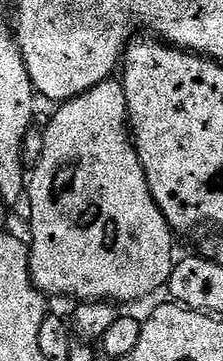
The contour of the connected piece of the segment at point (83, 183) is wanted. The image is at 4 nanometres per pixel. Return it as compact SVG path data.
M111 79L100 83L55 109L58 110L54 118L44 125L44 155L28 177L28 244L34 285L51 298L75 297L78 303L142 301L169 282L176 264L176 234L164 219L156 199L152 199L144 167L134 148L122 82Z

